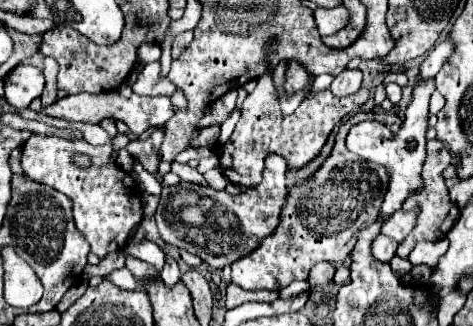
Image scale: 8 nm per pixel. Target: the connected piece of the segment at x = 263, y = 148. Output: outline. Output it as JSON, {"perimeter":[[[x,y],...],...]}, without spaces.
{"perimeter":[[[272,70],[258,78],[256,88],[248,94],[248,98],[242,102],[242,116],[232,132],[232,136],[216,146],[220,168],[224,176],[238,186],[244,188],[256,188],[262,182],[264,172],[264,158],[268,154],[278,154],[286,160],[288,170],[298,170],[318,158],[320,150],[324,148],[332,128],[348,114],[356,112],[360,106],[364,106],[370,100],[370,90],[360,88],[356,94],[336,98],[330,90],[316,92],[314,96],[306,98],[304,104],[296,108],[292,114],[284,114],[278,104],[278,90],[274,86]]]}

